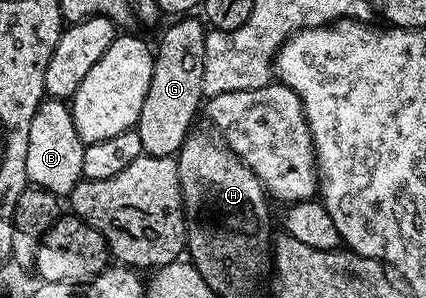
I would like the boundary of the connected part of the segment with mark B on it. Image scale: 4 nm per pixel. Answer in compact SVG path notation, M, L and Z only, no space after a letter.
M52 98L42 100L31 118L31 130L27 134L26 181L32 187L47 190L58 198L68 197L83 178L85 145L75 130L70 105L66 101Z

